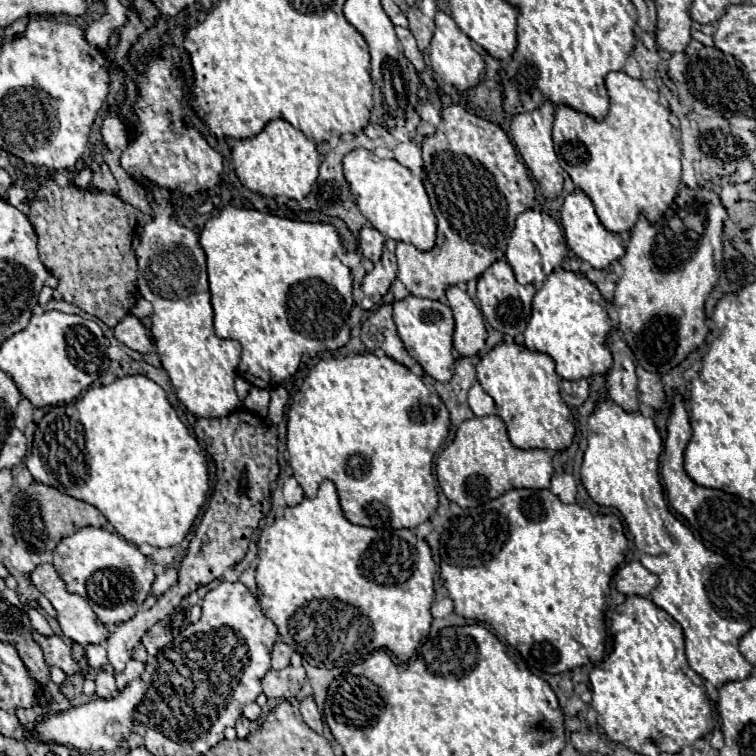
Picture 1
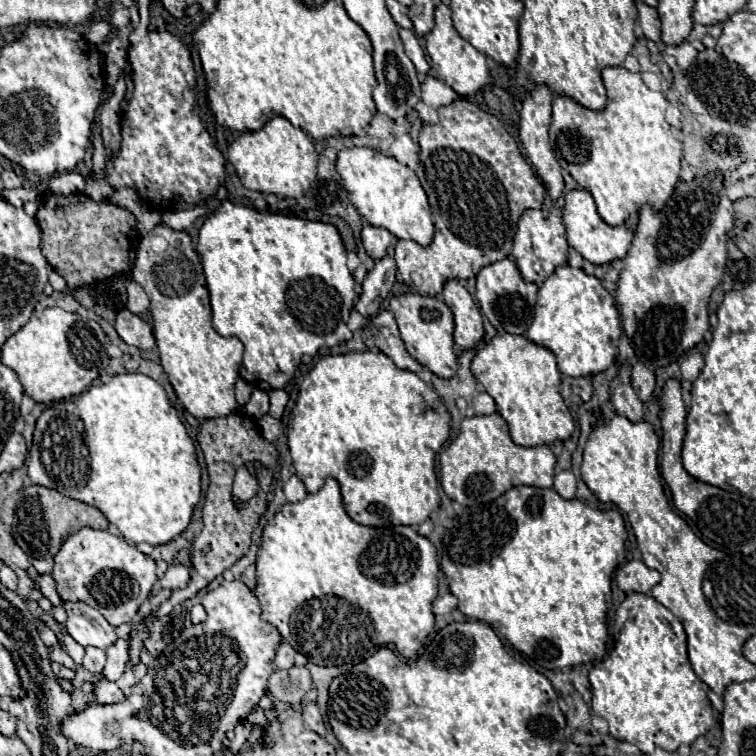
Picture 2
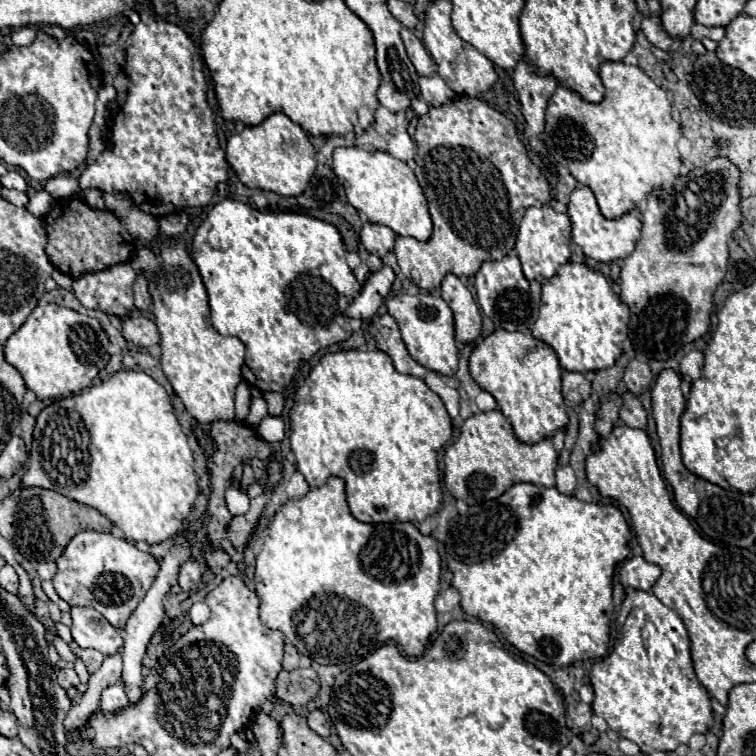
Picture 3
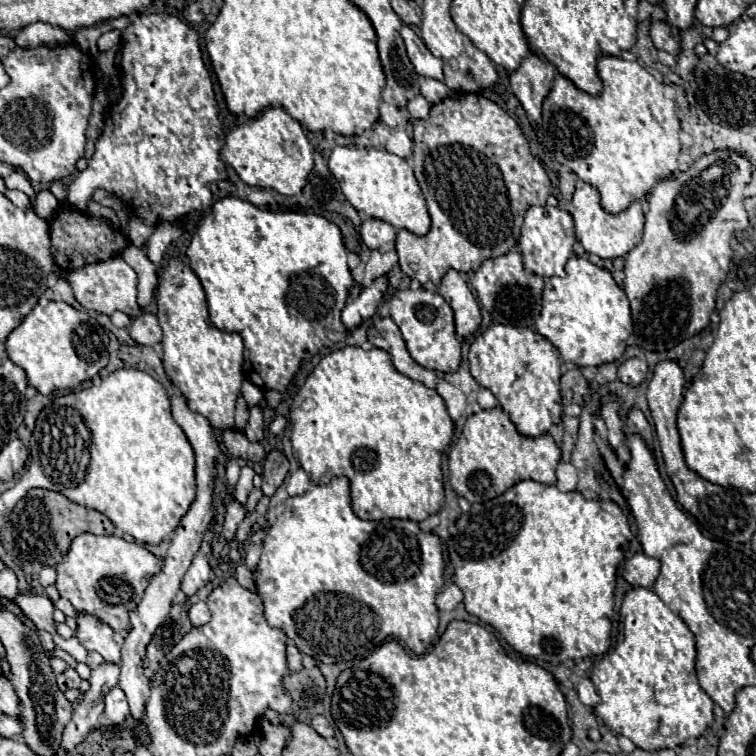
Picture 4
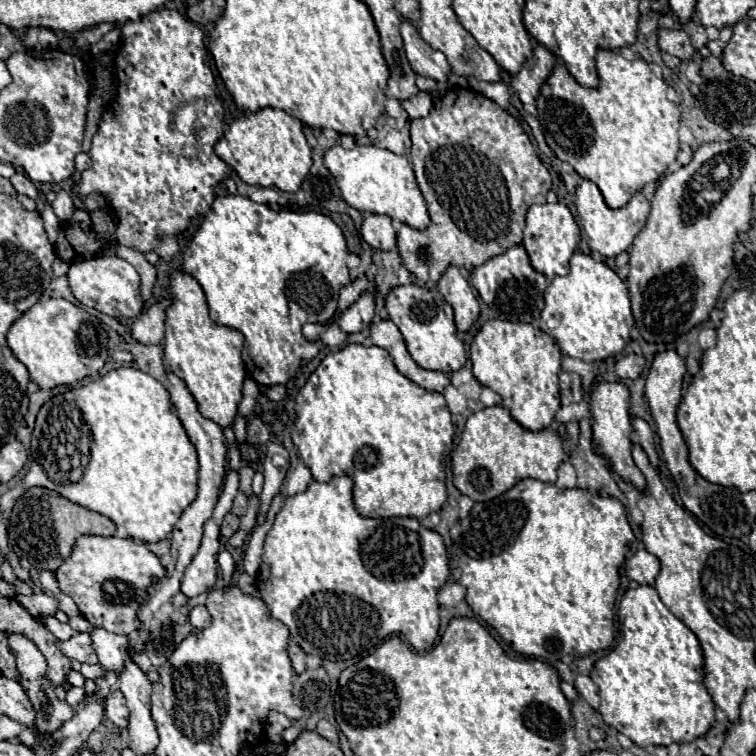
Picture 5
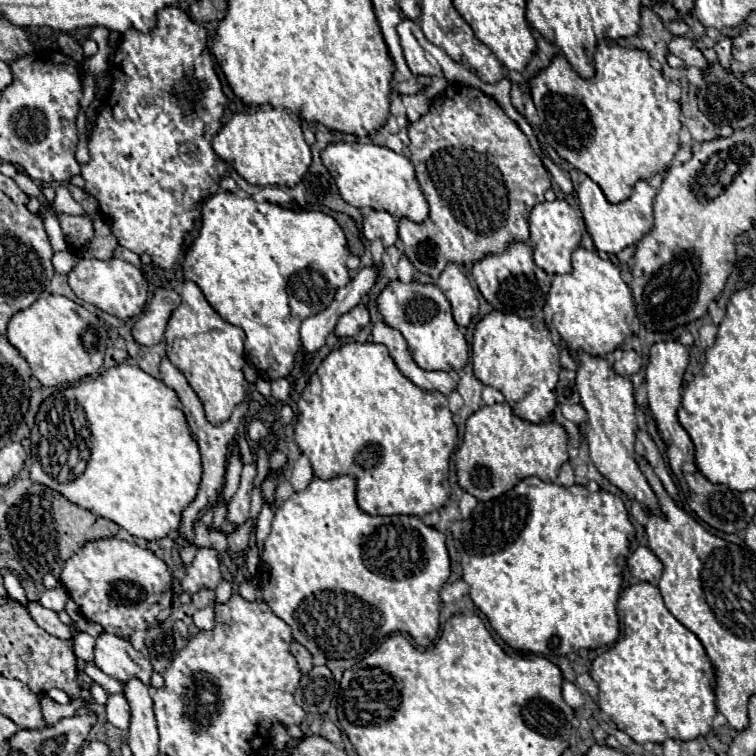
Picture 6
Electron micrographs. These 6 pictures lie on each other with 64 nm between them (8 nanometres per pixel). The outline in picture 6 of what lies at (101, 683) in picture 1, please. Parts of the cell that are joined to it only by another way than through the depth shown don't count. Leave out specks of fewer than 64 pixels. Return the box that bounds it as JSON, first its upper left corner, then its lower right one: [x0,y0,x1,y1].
[106,694,130,730]

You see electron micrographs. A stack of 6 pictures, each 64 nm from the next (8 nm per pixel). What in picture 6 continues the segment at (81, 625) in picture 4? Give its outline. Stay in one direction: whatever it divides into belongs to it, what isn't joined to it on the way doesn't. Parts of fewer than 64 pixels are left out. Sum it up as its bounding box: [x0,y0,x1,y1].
[94,632,152,684]

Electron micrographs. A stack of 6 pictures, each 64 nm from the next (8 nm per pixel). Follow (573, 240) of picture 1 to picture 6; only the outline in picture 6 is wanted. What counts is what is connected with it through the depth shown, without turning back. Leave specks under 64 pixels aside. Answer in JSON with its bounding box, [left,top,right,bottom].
[576,178,656,256]

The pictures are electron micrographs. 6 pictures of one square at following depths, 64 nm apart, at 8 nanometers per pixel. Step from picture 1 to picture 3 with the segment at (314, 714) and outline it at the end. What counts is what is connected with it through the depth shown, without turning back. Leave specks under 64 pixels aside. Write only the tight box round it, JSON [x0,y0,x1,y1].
[306,710,330,738]

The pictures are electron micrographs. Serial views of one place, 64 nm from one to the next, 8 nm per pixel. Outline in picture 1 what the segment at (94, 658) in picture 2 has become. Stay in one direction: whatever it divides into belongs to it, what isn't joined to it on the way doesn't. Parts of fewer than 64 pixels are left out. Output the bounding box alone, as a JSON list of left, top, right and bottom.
[86,644,108,668]

